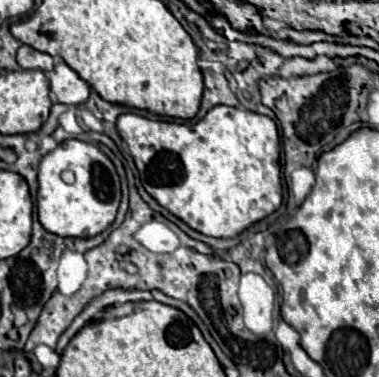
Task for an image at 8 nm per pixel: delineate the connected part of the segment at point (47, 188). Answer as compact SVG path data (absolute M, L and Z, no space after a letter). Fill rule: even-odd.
M69 139L47 153L39 163L39 193L37 193L37 213L39 223L59 237L79 237L89 239L103 233L115 219L121 201L119 175L115 165L105 153L95 145ZM63 171L75 173L75 183L65 183L61 179Z

